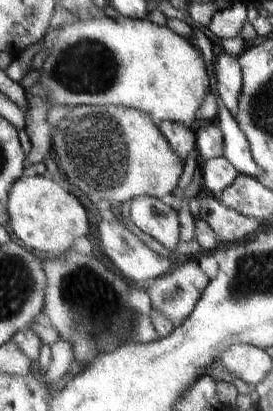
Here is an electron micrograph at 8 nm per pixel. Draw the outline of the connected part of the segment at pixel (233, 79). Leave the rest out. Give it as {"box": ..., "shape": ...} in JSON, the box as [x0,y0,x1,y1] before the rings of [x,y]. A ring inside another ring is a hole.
{"box":[214,50,242,117],"shape":[[[230,50],[227,53],[220,54],[216,60],[215,78],[217,78],[217,87],[214,89],[215,94],[223,100],[231,116],[235,117],[237,111],[237,102],[241,94],[242,72],[239,61],[233,57]]]}

